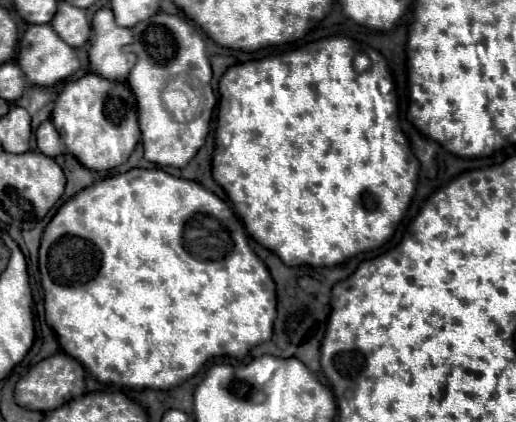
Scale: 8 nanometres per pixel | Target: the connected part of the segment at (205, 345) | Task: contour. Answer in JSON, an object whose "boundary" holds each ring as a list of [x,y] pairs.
{"boundary":[[[133,168],[125,174],[115,174],[111,178],[99,180],[81,192],[77,192],[73,198],[69,198],[53,216],[53,220],[43,230],[41,248],[39,248],[39,272],[41,272],[41,284],[45,294],[45,316],[47,324],[57,332],[59,344],[65,354],[79,360],[99,382],[115,384],[123,388],[143,390],[143,388],[155,388],[155,390],[169,390],[193,374],[215,356],[235,356],[243,358],[249,348],[267,342],[273,334],[273,320],[275,320],[275,282],[263,264],[263,260],[249,248],[247,234],[239,218],[233,214],[233,210],[211,190],[203,188],[199,182],[175,178],[163,170],[143,170]]]}

